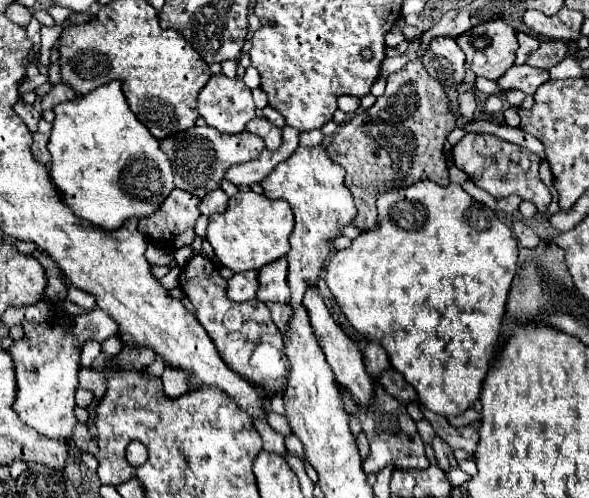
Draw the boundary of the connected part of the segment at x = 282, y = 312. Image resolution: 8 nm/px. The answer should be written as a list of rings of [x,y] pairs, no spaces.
[[[267,304],[267,306],[271,310],[273,322],[281,330],[281,334],[287,334],[287,326],[291,322],[291,306],[287,306],[287,304]]]

